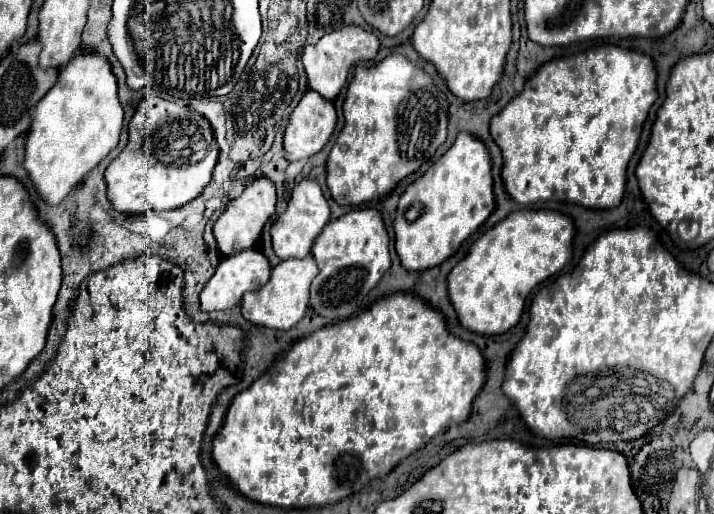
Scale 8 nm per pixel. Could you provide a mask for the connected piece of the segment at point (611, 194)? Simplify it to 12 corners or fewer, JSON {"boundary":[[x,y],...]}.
{"boundary":[[648,55],[544,63],[490,121],[522,205],[618,207]]}

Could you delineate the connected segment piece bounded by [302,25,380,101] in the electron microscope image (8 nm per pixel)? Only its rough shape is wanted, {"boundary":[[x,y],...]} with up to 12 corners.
{"boundary":[[358,25],[302,51],[308,87],[332,101],[350,67],[374,59],[378,37]]}

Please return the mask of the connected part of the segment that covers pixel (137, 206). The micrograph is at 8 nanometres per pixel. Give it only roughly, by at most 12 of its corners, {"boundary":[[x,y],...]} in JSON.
{"boundary":[[162,97],[136,109],[106,169],[112,209],[178,209],[210,183],[208,119]]}

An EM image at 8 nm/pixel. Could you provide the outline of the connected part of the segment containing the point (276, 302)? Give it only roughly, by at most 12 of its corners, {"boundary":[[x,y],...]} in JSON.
{"boundary":[[312,257],[280,261],[244,293],[244,319],[282,331],[304,317]]}

